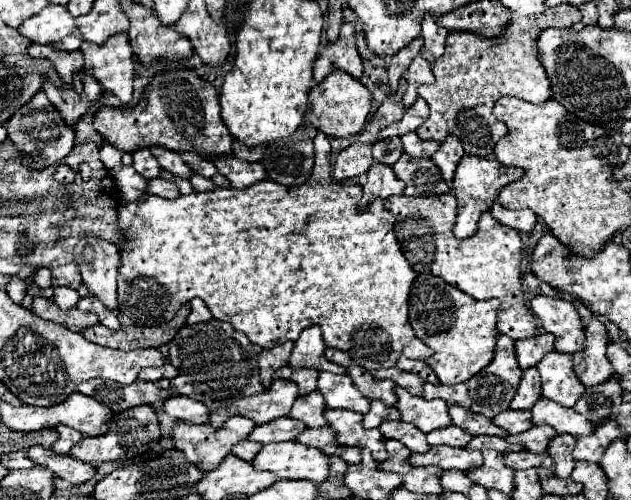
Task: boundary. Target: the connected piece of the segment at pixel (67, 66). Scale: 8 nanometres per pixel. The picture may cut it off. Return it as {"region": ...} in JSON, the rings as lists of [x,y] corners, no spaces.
{"region":[[[31,43],[29,49],[27,49],[29,55],[33,57],[47,57],[53,61],[59,77],[65,81],[65,83],[71,83],[71,75],[75,71],[81,71],[83,69],[83,55],[81,51],[59,51],[55,47],[45,47],[45,45],[37,45],[37,43]]]}

